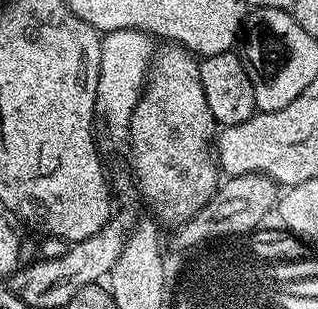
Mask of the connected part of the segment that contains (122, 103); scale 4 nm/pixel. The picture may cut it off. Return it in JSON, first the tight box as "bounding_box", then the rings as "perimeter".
{"bounding_box":[97,29,155,140],"perimeter":[[[119,29],[110,31],[101,40],[99,57],[99,85],[97,86],[97,110],[99,123],[113,139],[128,140],[129,126],[135,113],[135,105],[141,100],[145,80],[155,54],[154,40],[143,31]]]}

